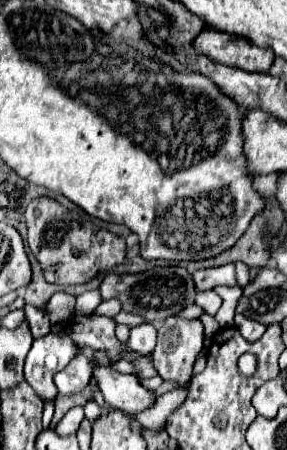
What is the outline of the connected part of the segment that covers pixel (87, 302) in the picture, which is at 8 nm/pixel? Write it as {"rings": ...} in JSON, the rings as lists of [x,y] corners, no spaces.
{"rings":[[[91,290],[91,292],[83,292],[81,296],[77,296],[77,302],[75,302],[75,314],[91,314],[95,310],[95,306],[101,304],[101,298],[99,298],[99,290]]]}

